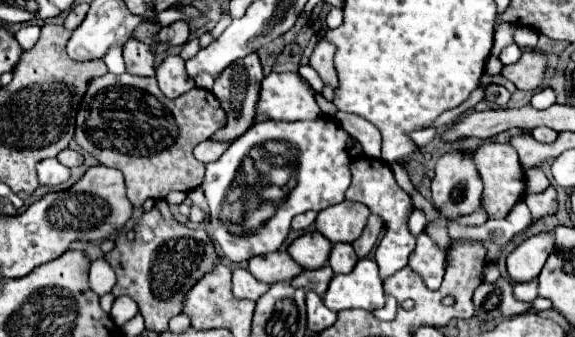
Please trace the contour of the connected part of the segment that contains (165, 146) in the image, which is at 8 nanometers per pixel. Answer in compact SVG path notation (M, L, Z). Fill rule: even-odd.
M105 74L89 84L79 106L75 142L103 166L121 170L129 202L141 206L147 198L163 200L171 190L191 192L197 188L205 166L195 160L193 148L223 126L225 112L209 90L193 88L169 100L161 94L155 78Z

